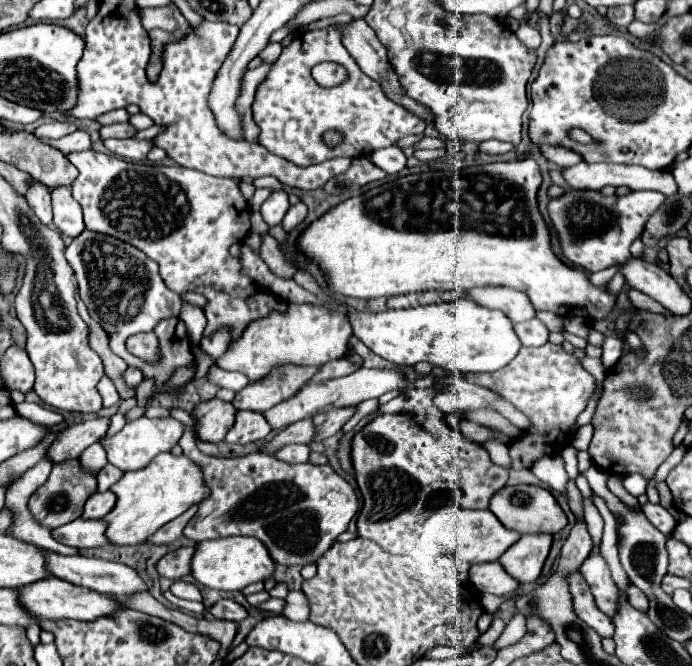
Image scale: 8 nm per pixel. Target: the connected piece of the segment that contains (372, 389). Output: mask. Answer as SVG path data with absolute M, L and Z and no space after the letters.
M359 368L357 372L343 376L343 378L331 378L325 382L311 382L307 386L303 386L295 396L279 402L277 406L269 408L265 412L265 420L269 422L269 426L273 430L281 430L287 428L291 424L295 424L297 420L303 418L313 418L315 414L321 412L329 412L335 408L347 408L347 406L357 406L359 402L367 400L367 398L379 398L381 394L395 390L395 388L405 388L407 380L403 376L399 376L393 370L369 370L369 368Z

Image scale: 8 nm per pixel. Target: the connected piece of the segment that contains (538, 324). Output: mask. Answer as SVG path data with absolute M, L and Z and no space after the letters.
M537 318L527 320L527 322L519 322L513 328L515 328L523 346L543 346L547 342L547 336L549 336L547 326Z

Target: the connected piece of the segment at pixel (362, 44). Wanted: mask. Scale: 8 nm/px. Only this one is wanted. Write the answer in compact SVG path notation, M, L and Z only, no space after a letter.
M353 18L347 24L335 24L335 28L341 32L343 44L349 50L349 54L355 58L355 62L359 64L359 68L373 80L377 80L379 84L385 84L385 94L395 100L397 104L401 104L403 108L415 112L417 116L431 120L431 116L427 116L427 112L423 112L423 108L419 108L419 104L411 104L411 100L407 100L401 92L399 92L399 80L395 80L395 72L391 72L391 64L387 64L387 54L383 44L379 44L375 32L367 26L367 22L363 18Z

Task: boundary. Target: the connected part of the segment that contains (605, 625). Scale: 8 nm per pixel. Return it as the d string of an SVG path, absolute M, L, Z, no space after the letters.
M567 572L565 574L571 596L573 596L573 612L591 628L595 628L595 632L599 632L601 638L612 638L614 634L614 624L611 619L602 613L595 600L593 594L589 590L589 584L585 582L585 578L581 576L581 572Z

